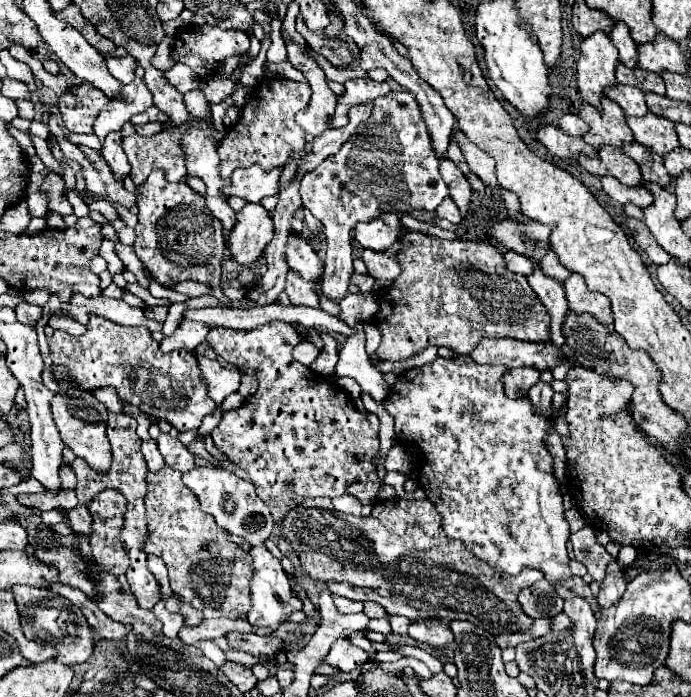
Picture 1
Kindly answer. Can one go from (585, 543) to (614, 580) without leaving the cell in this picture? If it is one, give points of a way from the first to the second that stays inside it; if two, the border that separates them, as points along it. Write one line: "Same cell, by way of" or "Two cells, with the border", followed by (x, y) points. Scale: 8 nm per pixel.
Two cells, with the border (602, 584), (604, 582), (604, 579), (606, 578), (606, 571), (608, 569), (608, 565), (613, 560)

